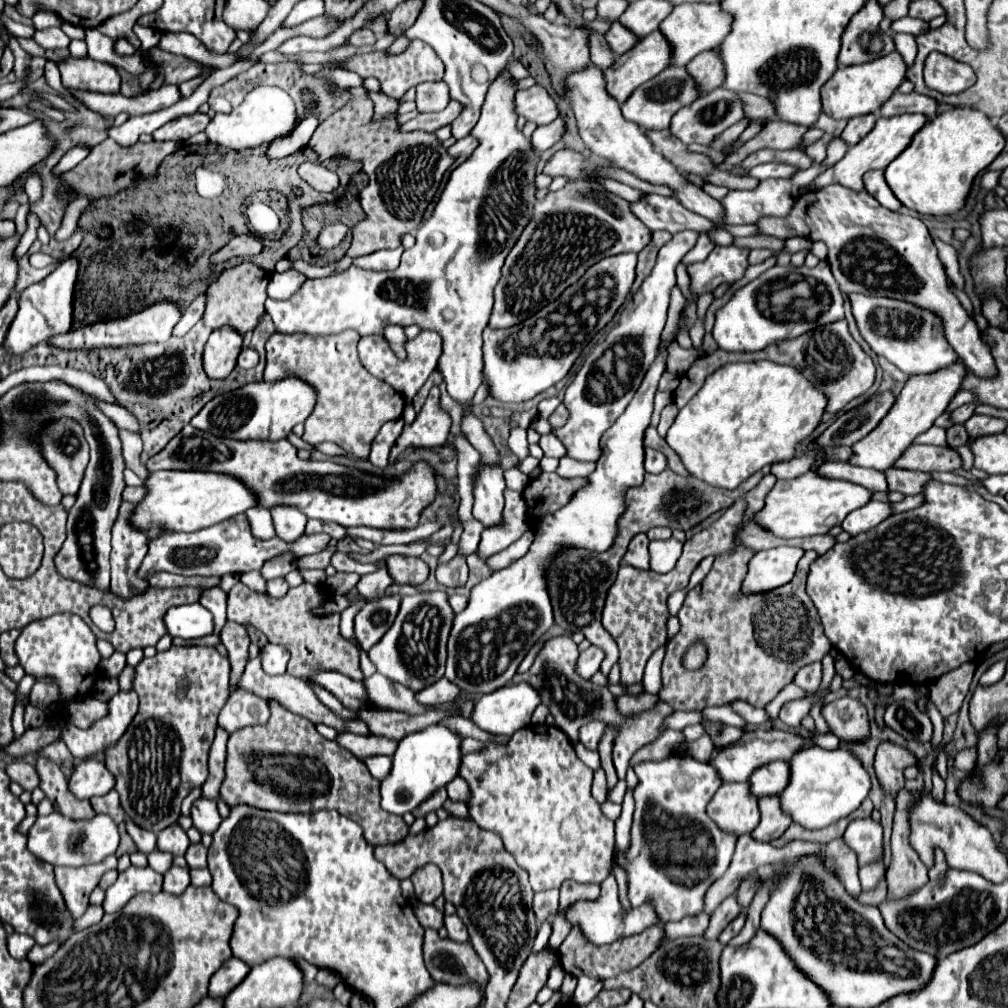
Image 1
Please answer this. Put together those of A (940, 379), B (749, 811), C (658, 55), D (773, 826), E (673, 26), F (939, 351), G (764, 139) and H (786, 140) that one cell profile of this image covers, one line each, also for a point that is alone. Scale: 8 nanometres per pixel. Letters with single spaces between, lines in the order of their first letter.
A
B
C
D
E
F
G H

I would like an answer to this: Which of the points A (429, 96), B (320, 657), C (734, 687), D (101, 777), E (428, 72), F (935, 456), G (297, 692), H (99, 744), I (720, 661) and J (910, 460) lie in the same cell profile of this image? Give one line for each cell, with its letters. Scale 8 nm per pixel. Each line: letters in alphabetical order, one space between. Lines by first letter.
A
B
C I
D
E
F J
G
H

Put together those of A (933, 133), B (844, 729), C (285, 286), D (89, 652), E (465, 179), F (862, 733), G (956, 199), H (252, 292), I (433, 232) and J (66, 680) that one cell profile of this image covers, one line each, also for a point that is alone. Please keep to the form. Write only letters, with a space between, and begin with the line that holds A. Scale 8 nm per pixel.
A G
B F
C
D J
E I
H

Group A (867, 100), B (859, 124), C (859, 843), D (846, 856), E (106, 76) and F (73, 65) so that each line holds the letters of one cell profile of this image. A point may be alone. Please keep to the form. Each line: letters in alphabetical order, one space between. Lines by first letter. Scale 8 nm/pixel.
A
B
C
D
E F

